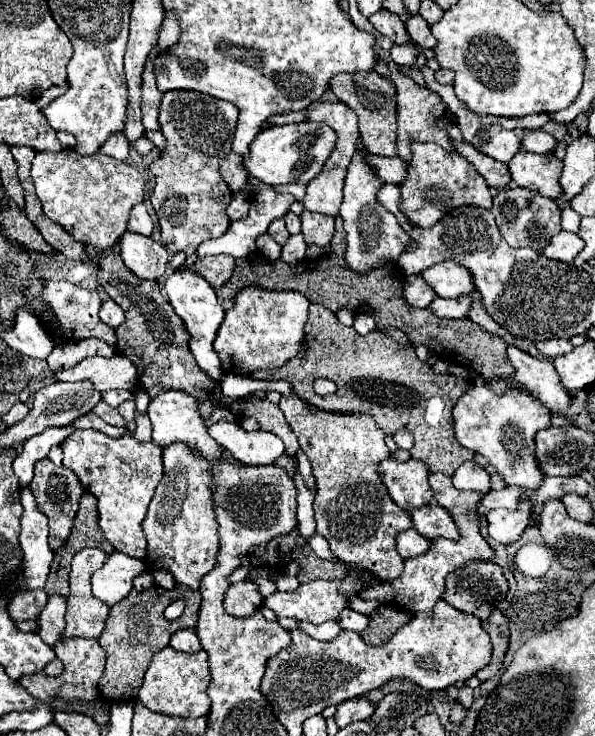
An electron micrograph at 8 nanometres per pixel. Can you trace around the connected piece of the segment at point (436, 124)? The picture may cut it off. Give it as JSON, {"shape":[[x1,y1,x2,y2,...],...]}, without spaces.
{"shape":[[376,49,376,53,388,65,391,71,390,78,398,90,398,94,396,94,396,102,398,102,398,142,396,142,398,144,398,156,402,160,410,160,414,142,434,142,434,144,442,146,446,152,456,152,452,148,452,140,450,140,448,130,446,130,448,126,452,126,456,122,456,118,452,116,452,112,448,112,448,106,444,104,444,100,440,100,440,96,436,92,428,90,426,86,420,86,412,78,402,76,389,52]]}

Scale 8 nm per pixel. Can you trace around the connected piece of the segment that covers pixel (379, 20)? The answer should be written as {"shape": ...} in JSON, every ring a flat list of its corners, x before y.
{"shape":[[382,8,380,12,372,14,368,20,370,20,370,24,372,24,380,34,384,34,386,38,392,38,396,44,402,44,402,42,408,40,408,32,406,32,404,22,400,20,398,14,392,14,392,12,388,12,388,10]]}

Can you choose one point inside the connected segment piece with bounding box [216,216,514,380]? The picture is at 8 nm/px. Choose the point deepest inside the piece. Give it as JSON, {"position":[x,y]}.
{"position":[328,280]}

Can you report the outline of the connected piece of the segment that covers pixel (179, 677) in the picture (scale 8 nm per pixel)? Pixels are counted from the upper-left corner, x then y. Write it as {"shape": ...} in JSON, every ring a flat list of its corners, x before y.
{"shape":[[168,646,154,654,152,664,146,670,144,684,138,692,138,700,150,710,160,714,198,718,210,712,210,698,206,694,208,684,210,684,208,654,204,650,200,650,198,654,184,654]]}

